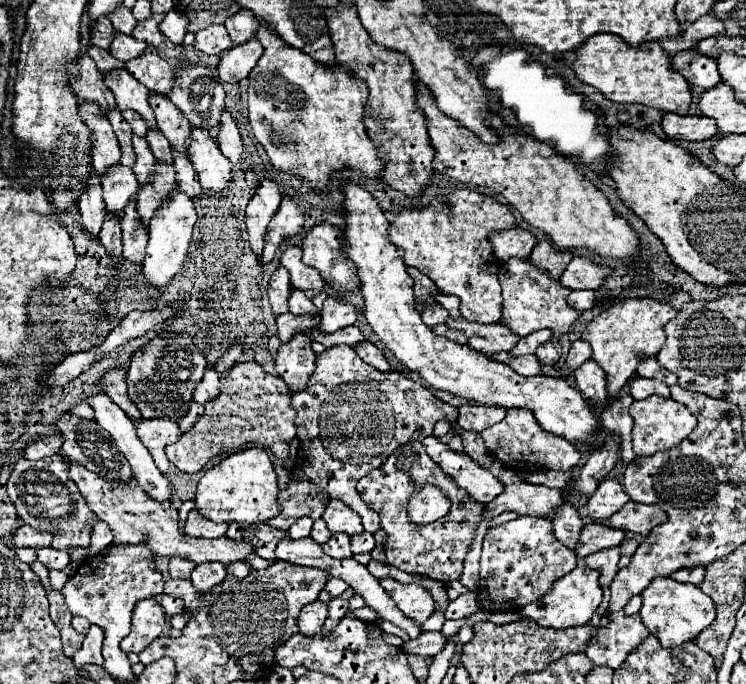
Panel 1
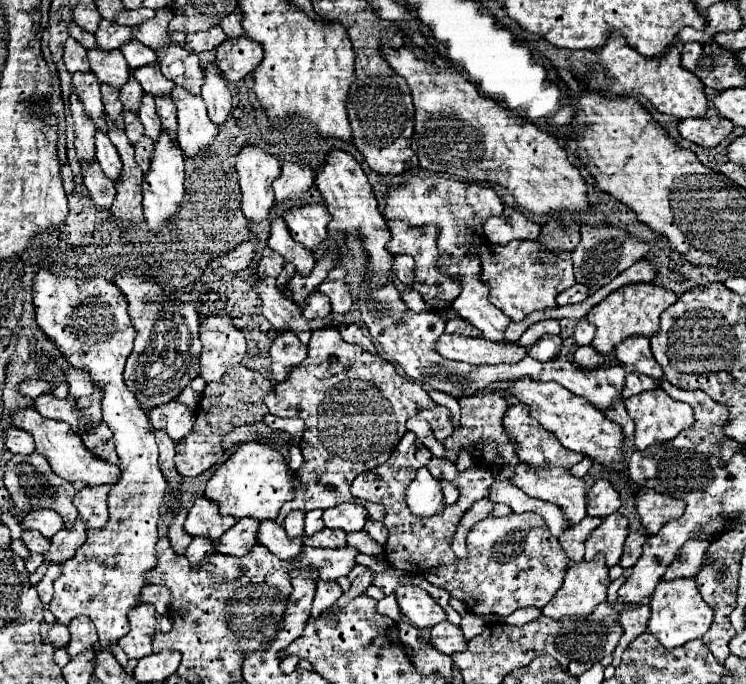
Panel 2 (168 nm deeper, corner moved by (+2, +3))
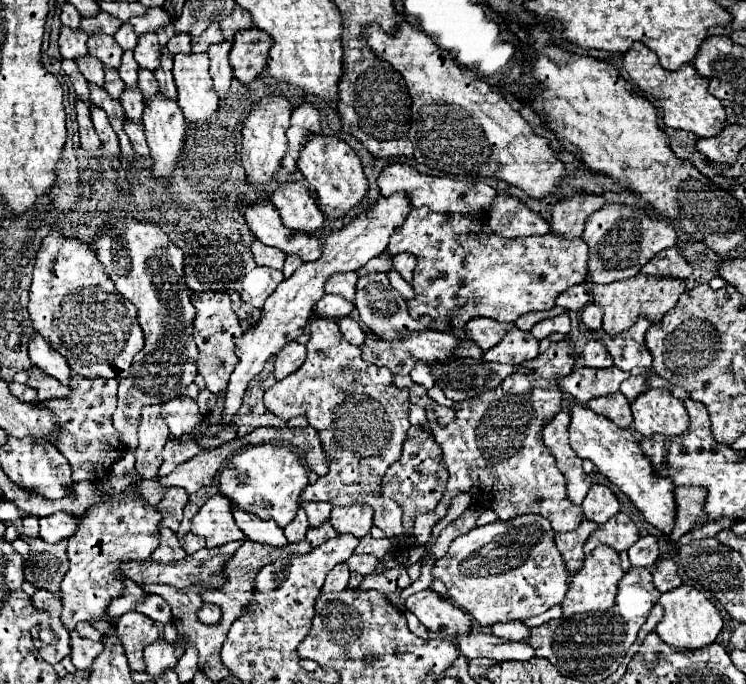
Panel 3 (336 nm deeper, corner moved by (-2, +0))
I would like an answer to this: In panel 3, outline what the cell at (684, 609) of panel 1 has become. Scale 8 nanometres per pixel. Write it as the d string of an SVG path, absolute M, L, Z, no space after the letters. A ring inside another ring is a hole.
M681 585L681 587L673 589L673 591L663 593L657 603L663 605L665 617L657 625L655 631L671 647L683 647L683 649L689 649L689 651L703 649L703 647L711 645L717 639L717 635L721 633L721 629L723 629L723 619L719 615L719 609L695 587Z

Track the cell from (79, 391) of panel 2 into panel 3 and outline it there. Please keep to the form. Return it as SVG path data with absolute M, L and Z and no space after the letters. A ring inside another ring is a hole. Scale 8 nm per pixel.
M37 331L33 333L33 337L29 341L29 359L33 365L37 365L39 369L43 369L47 375L55 377L63 385L69 383L71 369L69 369L67 361L55 349L51 349L51 345Z

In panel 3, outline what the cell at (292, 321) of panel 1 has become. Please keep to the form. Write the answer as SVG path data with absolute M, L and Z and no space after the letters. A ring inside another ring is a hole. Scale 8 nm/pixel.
M325 295L319 303L315 313L319 313L321 317L329 317L329 319L337 319L337 317L349 317L355 309L353 301L347 301L343 297L335 297L335 295Z

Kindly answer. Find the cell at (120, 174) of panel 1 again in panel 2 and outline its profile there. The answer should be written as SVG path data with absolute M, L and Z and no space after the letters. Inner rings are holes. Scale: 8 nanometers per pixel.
M97 132L95 142L97 142L97 154L95 154L95 158L97 158L99 166L103 168L103 172L107 174L107 178L109 178L111 182L119 182L119 178L121 178L121 174L123 174L123 172L121 172L121 170L123 170L123 162L121 162L121 158L119 158L115 146L111 144L109 136L103 134L103 132Z

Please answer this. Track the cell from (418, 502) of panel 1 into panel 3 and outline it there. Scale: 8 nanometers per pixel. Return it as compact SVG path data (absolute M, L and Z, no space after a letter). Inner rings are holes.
M565 337L553 343L535 361L523 363L533 375L541 379L531 379L525 373L511 373L499 387L489 389L473 399L455 403L455 419L449 425L439 425L435 421L433 407L427 407L427 419L435 441L443 449L443 463L449 469L449 483L439 505L425 515L415 519L415 541L425 545L431 537L433 527L447 515L451 499L459 493L471 493L473 505L477 509L491 509L501 521L509 521L523 513L537 513L551 521L555 533L565 533L579 527L583 519L581 505L573 505L565 495L565 479L555 467L551 453L543 449L543 421L563 407L563 393L555 381L571 373L577 363L577 353L573 343Z

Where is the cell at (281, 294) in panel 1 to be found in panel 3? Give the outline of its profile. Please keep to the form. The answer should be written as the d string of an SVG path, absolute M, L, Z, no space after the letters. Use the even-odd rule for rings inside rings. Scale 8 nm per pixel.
M255 239L251 243L251 251L253 251L253 257L259 265L267 265L267 267L273 267L273 269L283 269L283 261L285 261L287 255L281 249L267 247L267 245L263 245Z

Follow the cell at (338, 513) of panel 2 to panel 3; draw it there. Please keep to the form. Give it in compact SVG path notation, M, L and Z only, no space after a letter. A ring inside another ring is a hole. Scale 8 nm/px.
M347 505L333 507L331 525L337 533L349 533L353 537L363 537L373 527L373 513L369 505Z

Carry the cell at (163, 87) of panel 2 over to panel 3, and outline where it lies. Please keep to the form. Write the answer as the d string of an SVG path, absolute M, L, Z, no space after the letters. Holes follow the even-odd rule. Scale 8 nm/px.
M145 33L143 37L137 39L137 47L135 47L135 61L141 67L147 67L151 71L155 71L159 67L159 53L161 45L157 41L157 33Z

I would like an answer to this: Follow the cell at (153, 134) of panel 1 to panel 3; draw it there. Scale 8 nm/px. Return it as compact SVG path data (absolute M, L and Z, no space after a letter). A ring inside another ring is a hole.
M139 67L139 89L143 91L143 97L147 101L147 97L151 97L153 93L157 93L157 81L155 75L149 69Z

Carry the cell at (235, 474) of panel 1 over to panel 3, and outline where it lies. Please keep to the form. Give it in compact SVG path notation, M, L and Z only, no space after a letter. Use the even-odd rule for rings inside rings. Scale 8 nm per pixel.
M255 445L229 459L219 477L219 491L239 505L239 509L255 513L261 519L273 519L279 527L285 527L293 521L299 509L299 495L307 483L307 467L295 451L281 445Z

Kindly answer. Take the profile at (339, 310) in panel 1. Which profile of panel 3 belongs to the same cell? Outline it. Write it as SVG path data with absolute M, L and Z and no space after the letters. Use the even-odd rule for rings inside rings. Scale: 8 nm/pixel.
M337 273L331 275L325 283L325 293L335 293L341 297L347 297L349 301L355 299L355 283L357 283L357 273Z

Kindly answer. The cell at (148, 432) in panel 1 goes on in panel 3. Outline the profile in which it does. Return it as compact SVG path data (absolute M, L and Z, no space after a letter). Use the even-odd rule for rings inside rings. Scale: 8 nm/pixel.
M189 397L171 399L169 403L163 405L163 413L161 415L163 415L169 431L175 437L181 437L183 433L191 431L197 423L203 421L203 415L199 413L197 401L189 399Z

